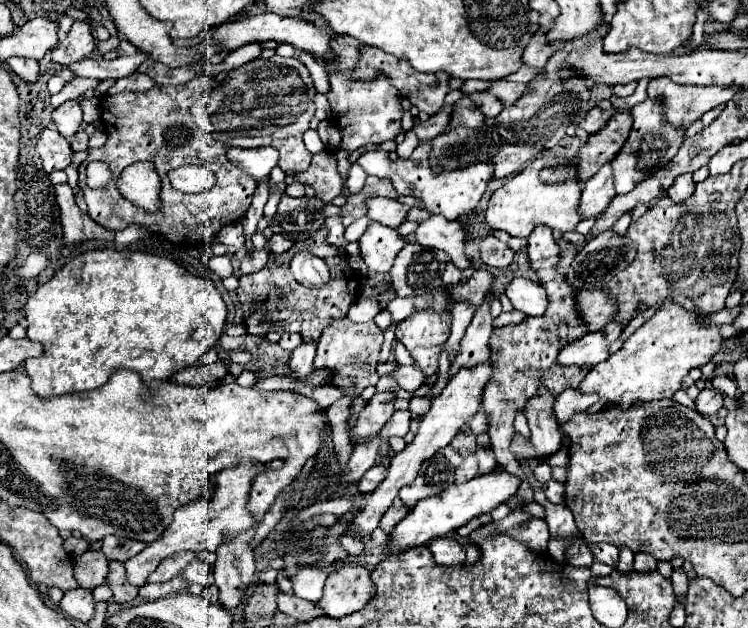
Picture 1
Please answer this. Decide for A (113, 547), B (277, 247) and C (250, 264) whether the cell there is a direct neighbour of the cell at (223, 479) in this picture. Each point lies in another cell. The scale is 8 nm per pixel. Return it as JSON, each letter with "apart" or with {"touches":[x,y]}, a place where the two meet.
{"A":{"touches":[135,555]},"B":"apart","C":"apart"}

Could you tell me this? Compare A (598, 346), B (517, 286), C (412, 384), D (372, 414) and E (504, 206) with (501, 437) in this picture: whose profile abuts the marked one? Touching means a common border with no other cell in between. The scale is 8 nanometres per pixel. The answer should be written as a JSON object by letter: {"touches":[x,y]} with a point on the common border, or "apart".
{"A":{"touches":[567,345]},"B":{"touches":[547,300]},"C":"apart","D":"apart","E":{"touches":[540,224]}}

